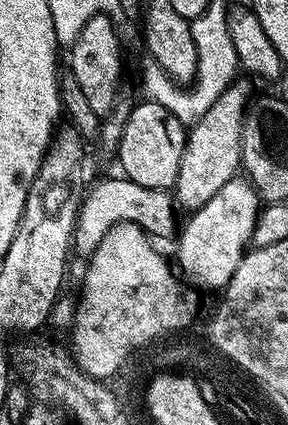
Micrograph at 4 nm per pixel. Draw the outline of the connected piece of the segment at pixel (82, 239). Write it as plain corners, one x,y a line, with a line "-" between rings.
123,177
104,179
93,187
91,184
80,201
80,212
76,217
75,250
81,251
84,257
91,256
92,252
98,249
102,237
106,237
109,229
119,223
138,225
157,240
168,239
172,234
173,238
178,231
176,211
178,212
178,204
173,192
163,187
143,187

